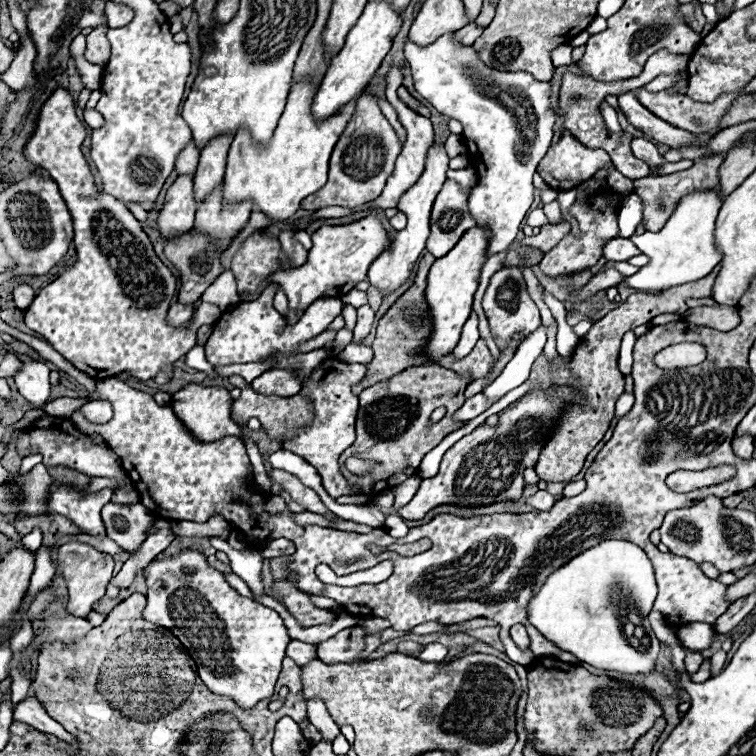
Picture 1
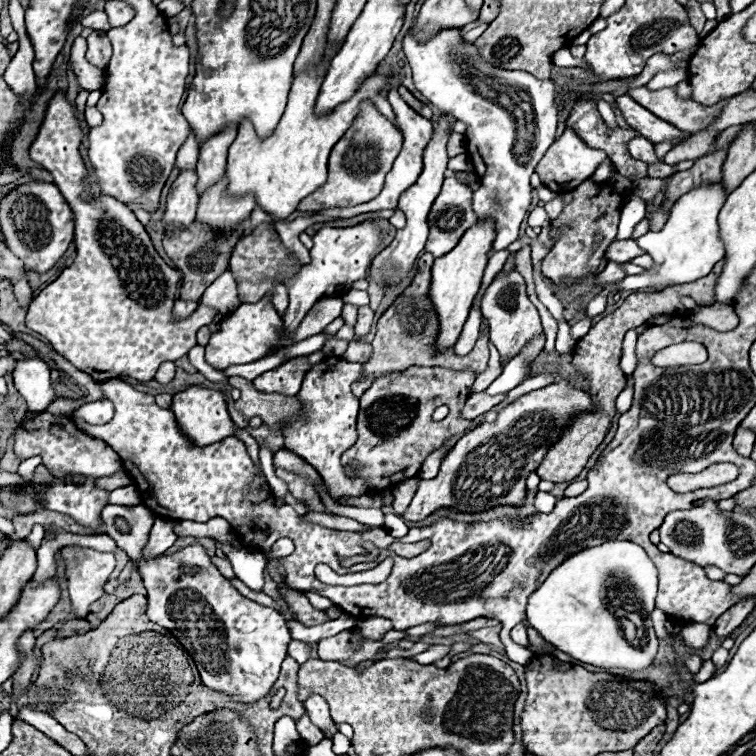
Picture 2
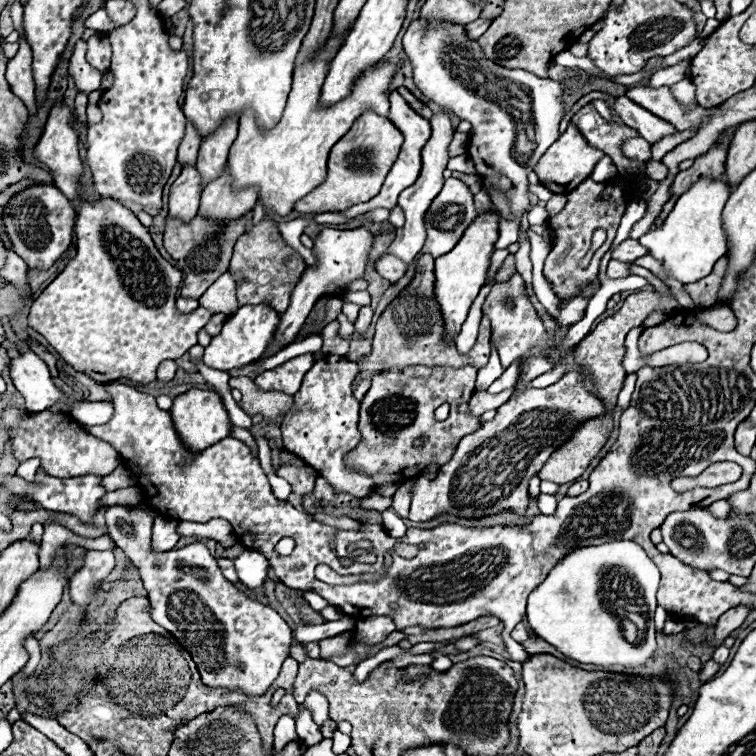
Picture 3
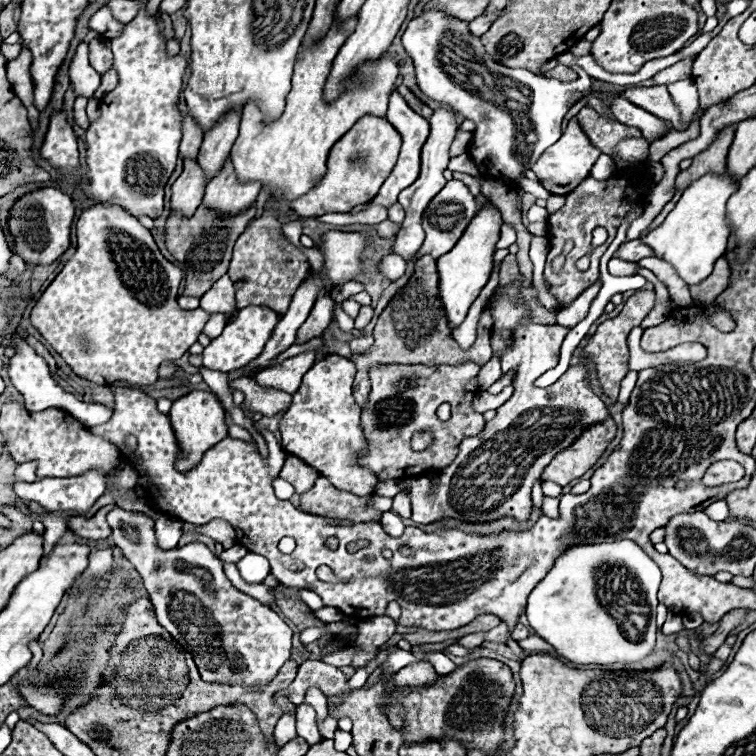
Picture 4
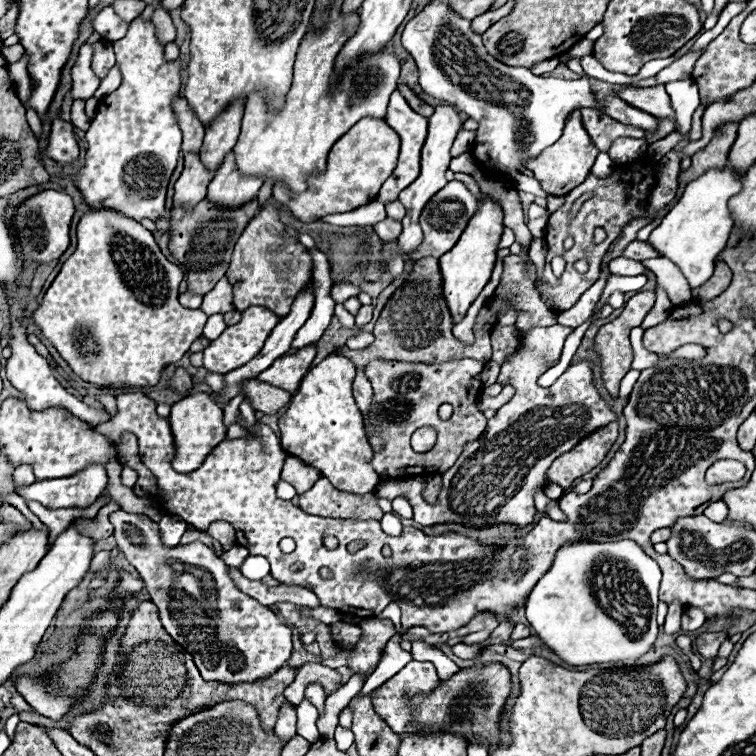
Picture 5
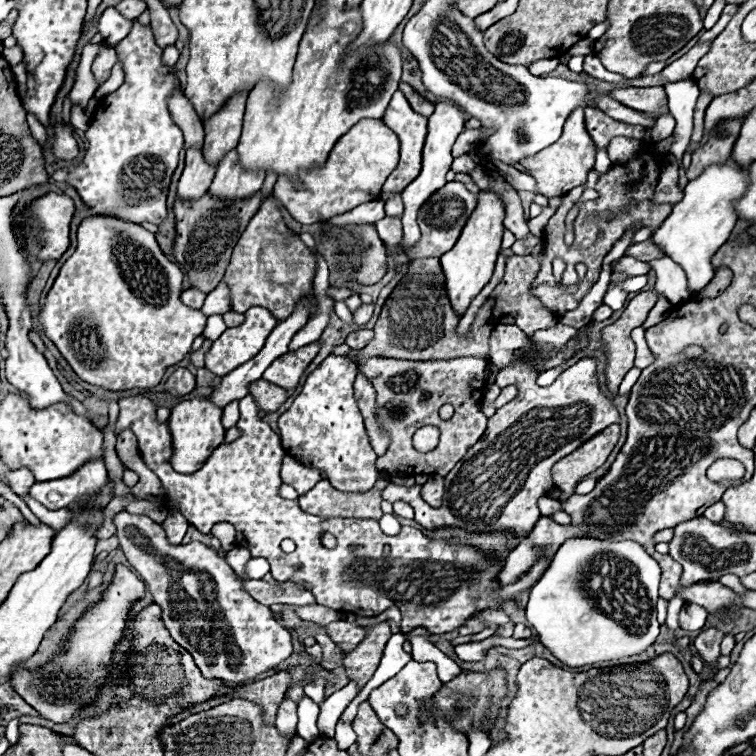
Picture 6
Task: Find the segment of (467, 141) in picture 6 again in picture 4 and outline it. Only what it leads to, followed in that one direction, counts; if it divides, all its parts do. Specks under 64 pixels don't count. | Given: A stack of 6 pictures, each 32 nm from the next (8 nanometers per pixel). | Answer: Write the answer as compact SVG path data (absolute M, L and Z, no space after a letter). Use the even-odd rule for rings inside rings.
M458 130L456 138L454 138L452 146L450 146L450 154L452 154L452 156L460 156L462 152L466 152L466 150L468 150L468 144L470 144L470 138L472 138L472 132L462 132L462 130Z

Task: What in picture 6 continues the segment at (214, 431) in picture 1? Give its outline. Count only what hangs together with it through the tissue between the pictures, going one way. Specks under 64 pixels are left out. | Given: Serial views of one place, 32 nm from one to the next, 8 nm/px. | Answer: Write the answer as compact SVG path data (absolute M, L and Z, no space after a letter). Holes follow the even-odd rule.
M196 396L190 400L182 400L172 408L170 420L168 420L170 432L172 432L172 444L174 444L174 456L172 466L180 474L192 474L194 470L202 468L202 462L214 452L214 446L224 442L224 426L222 426L222 410L210 402L206 396Z

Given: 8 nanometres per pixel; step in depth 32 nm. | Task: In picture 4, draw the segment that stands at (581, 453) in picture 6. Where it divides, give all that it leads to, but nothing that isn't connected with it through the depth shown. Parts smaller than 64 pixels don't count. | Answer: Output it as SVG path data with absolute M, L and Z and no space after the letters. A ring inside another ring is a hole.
M612 418L592 424L582 430L582 434L560 454L556 454L542 472L542 480L566 486L580 478L606 450L616 434L616 424Z

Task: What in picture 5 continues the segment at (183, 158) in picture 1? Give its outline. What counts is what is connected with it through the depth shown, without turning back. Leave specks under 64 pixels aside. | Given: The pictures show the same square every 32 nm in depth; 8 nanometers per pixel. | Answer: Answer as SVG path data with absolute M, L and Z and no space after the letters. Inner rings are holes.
M178 96L174 100L174 112L178 114L178 124L184 132L184 142L182 142L182 154L188 154L188 152L198 152L200 146L202 146L202 140L204 140L204 126L198 124L198 118L194 118L188 102Z

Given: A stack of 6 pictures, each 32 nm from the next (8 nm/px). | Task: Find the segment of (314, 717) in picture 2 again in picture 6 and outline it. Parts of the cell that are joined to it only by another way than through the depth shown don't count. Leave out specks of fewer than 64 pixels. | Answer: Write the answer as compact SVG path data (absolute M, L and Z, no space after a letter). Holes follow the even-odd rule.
M314 680L314 682L306 684L304 692L306 692L306 696L312 702L316 702L318 706L322 706L322 702L324 702L324 680Z

